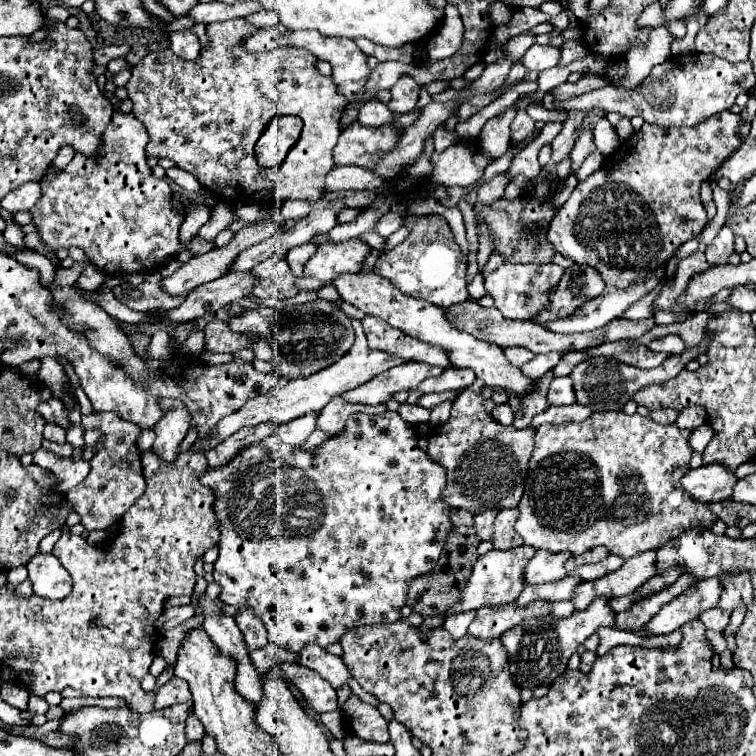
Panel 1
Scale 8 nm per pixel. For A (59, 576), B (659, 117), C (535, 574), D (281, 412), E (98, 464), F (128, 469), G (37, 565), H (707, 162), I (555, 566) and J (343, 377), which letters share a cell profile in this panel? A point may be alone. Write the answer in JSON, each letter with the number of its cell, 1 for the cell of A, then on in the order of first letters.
{"A":1,"B":2,"C":3,"D":4,"E":5,"F":5,"G":1,"H":6,"I":3,"J":4}

